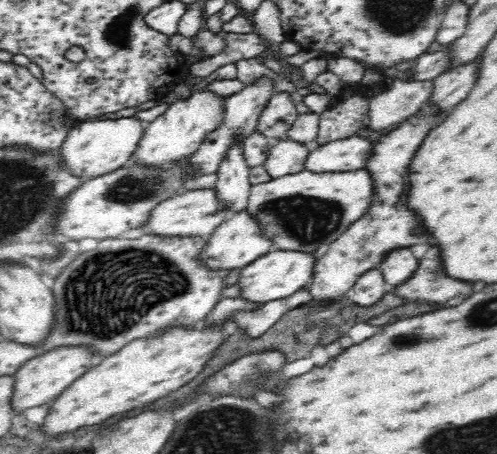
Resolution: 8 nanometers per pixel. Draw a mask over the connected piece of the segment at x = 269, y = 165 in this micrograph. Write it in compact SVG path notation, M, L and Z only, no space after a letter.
M284 137L274 142L264 165L274 179L300 172L306 168L312 148L311 144Z

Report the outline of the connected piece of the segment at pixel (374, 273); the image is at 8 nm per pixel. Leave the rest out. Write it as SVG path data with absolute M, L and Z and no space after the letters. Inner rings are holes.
M376 268L359 276L350 290L349 298L360 306L370 306L382 300L390 288L381 269Z

